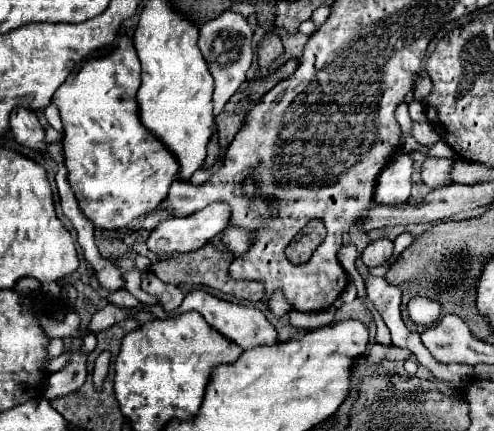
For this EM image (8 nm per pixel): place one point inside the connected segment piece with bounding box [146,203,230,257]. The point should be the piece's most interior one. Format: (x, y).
(190, 233)

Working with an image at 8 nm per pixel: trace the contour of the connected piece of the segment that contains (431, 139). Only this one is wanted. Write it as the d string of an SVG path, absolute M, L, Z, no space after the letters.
M413 122L411 132L418 143L424 143L428 147L441 140L440 135L434 131L434 127L430 123Z

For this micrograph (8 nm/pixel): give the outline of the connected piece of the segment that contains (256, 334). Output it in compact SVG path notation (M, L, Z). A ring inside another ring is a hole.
M198 289L198 291L190 291L190 293L184 297L182 305L180 305L178 309L174 309L174 311L164 311L160 303L146 305L146 311L154 313L158 319L178 317L178 315L182 315L184 311L198 311L198 313L206 319L206 323L208 323L210 327L214 327L218 333L222 333L226 339L230 339L232 343L236 343L236 345L242 347L242 349L250 349L250 347L256 347L256 345L274 345L274 343L278 343L278 339L276 339L276 329L274 329L272 323L264 317L262 311L258 311L258 309L254 309L254 307L240 305L240 303L222 301L222 299L218 299L218 297L214 297L214 295L206 293L206 291L200 291L200 289Z

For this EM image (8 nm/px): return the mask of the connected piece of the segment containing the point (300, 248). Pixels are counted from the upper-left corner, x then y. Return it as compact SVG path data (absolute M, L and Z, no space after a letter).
M310 221L306 229L302 229L302 233L298 233L288 245L288 259L292 259L294 265L306 263L312 257L314 249L324 241L324 237L326 227L322 225L322 221Z

